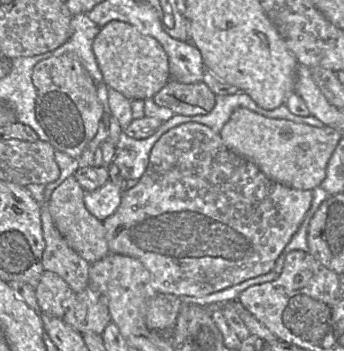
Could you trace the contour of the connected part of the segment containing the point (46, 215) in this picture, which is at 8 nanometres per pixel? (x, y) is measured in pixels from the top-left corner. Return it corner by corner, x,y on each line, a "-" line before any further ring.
48,204
42,205
41,224
46,244
42,255
44,270
63,278
75,294
83,291
90,285
91,264
67,244
53,222

